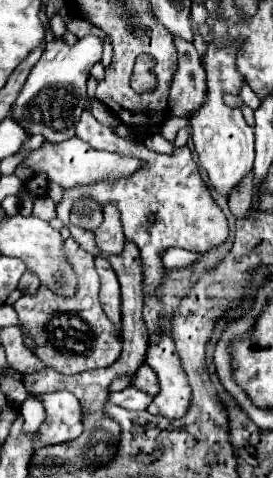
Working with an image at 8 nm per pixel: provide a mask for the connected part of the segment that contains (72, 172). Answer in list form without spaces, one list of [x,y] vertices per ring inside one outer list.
[[[71,138],[71,140],[59,142],[59,144],[43,142],[37,150],[31,150],[23,158],[21,164],[31,168],[33,172],[45,174],[49,180],[57,182],[63,188],[71,188],[75,184],[91,184],[91,182],[97,182],[103,178],[121,178],[139,168],[139,162],[135,162],[135,158],[119,158],[111,152],[97,152],[79,138]]]

